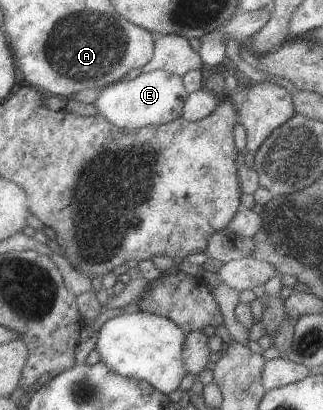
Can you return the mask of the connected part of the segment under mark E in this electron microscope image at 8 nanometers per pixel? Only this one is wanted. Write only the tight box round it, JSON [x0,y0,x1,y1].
[92,70,187,129]

